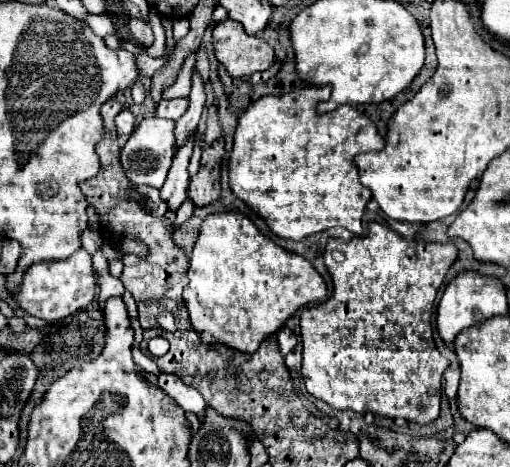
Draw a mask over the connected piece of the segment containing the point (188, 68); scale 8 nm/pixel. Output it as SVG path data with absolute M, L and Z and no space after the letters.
M196 52L186 56L186 60L182 64L182 70L178 74L178 80L164 92L164 98L180 98L180 96L190 94L190 76L192 76L194 64L196 64Z

